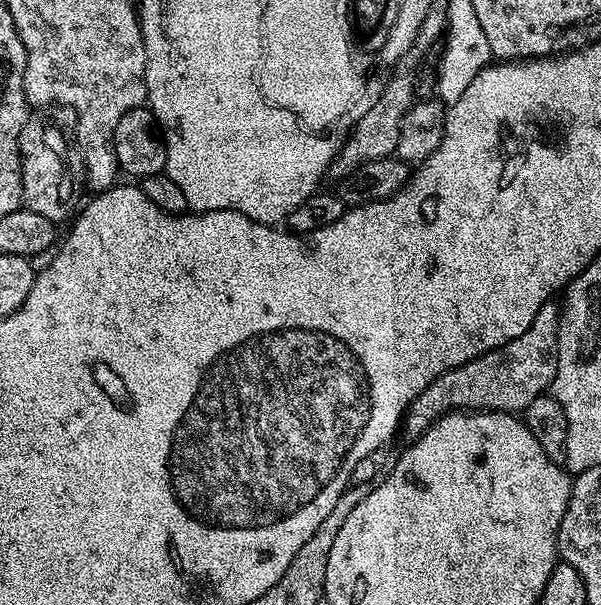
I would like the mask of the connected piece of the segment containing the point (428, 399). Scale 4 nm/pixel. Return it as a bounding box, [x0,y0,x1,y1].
[402,302,560,438]

